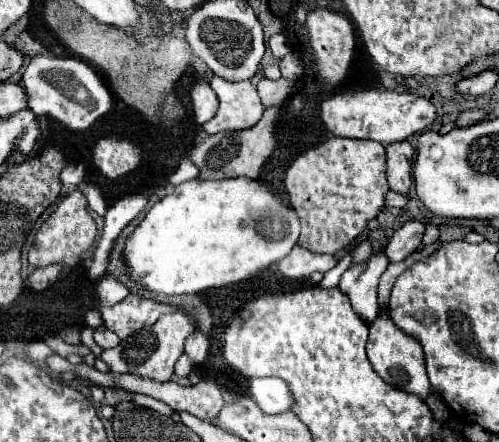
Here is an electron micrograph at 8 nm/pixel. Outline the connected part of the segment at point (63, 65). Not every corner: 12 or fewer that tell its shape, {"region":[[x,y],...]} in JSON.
{"region":[[34,56],[28,108],[86,130],[112,94],[80,58]]}

